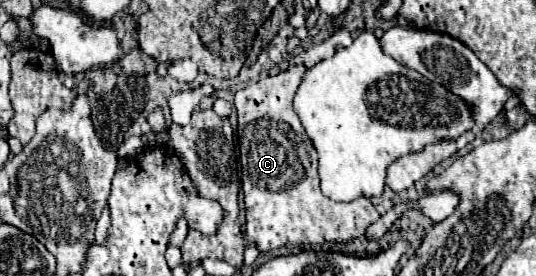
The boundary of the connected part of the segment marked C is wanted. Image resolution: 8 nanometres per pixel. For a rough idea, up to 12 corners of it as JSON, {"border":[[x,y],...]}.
{"border":[[307,67],[235,93],[245,233],[261,253],[379,219],[319,191],[293,109]]}

